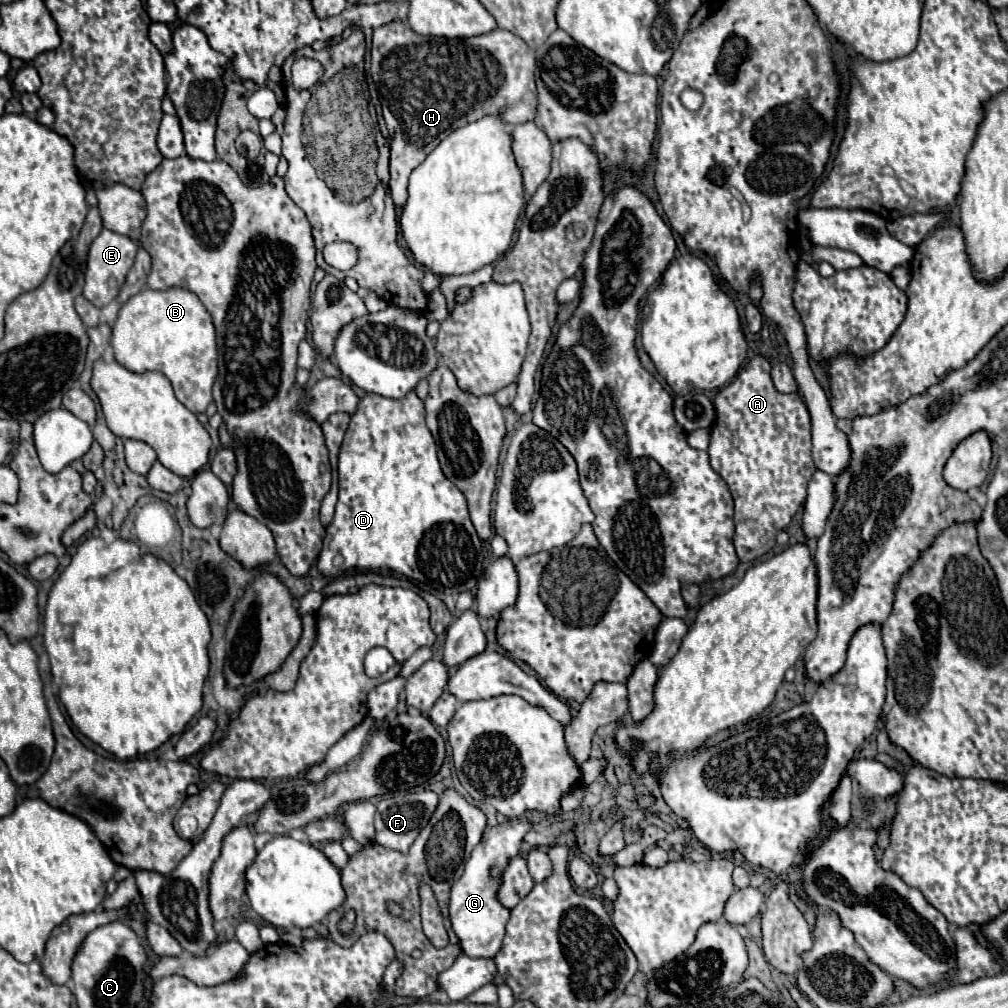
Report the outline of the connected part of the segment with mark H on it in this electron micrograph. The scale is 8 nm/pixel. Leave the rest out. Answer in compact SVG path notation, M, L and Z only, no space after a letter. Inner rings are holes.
M391 24L373 32L371 54L373 80L391 134L389 192L397 210L407 200L409 174L443 136L487 114L501 114L509 126L535 118L535 50L507 30L495 28L489 34L447 40L419 36L403 24Z

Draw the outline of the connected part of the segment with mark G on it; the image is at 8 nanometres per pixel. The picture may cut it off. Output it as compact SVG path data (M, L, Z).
M511 818L503 824L487 828L481 842L473 848L465 864L463 876L451 886L451 904L449 904L451 924L463 952L471 958L493 958L493 954L501 950L509 910L497 902L497 886L501 884L501 874L509 860L519 854L523 836L529 830L531 822L525 818Z

